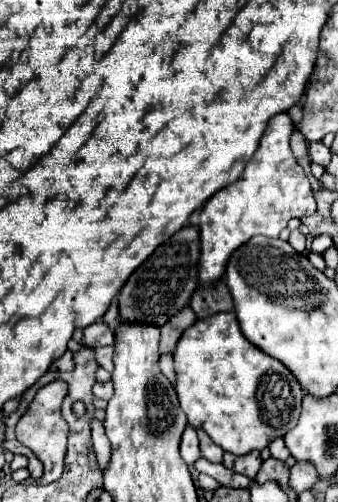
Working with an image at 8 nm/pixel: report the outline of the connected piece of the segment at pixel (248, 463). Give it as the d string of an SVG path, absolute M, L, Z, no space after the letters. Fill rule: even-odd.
M225 452L223 454L223 466L233 470L233 472L245 474L253 480L257 476L259 468L261 468L261 456L259 456L259 452L251 452L251 454L245 454L245 456L235 456L235 454Z

